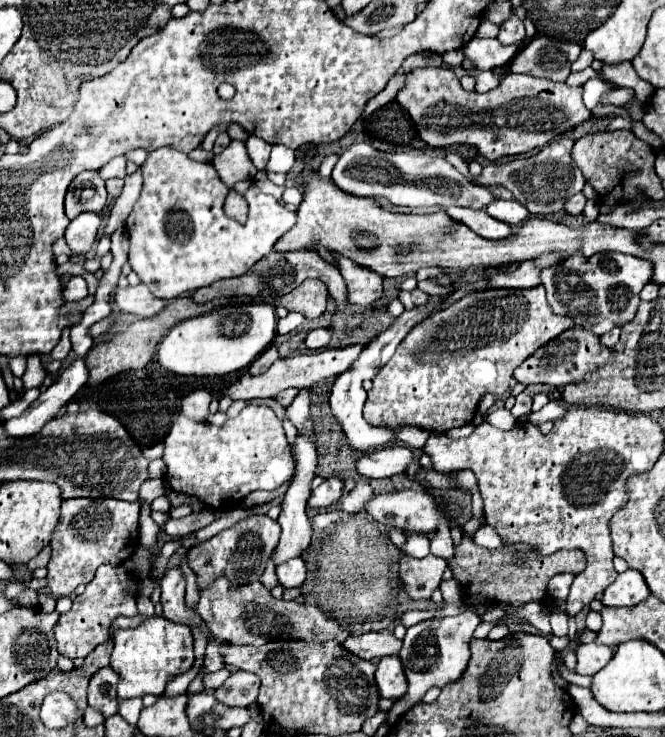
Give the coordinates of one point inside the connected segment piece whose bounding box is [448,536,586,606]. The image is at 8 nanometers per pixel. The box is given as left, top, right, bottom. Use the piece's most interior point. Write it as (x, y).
(518, 573)

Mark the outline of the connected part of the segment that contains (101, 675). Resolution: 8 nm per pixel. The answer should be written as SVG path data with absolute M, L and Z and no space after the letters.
M106 666L94 672L88 684L88 706L102 712L104 718L110 718L118 712L118 700L116 700L116 684L118 674Z

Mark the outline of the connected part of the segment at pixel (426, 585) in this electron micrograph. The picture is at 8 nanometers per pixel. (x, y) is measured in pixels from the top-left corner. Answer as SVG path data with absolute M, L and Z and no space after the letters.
M428 554L426 558L400 558L400 578L414 600L430 598L432 590L440 586L442 574L446 570L446 560Z

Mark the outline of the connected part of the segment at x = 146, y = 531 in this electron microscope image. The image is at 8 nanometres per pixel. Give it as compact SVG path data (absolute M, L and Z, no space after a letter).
M138 500L142 504L142 512L140 512L140 544L144 548L152 548L156 546L156 538L158 538L158 532L160 532L160 526L158 524L152 524L152 518L150 518L150 504L146 504L144 500Z

